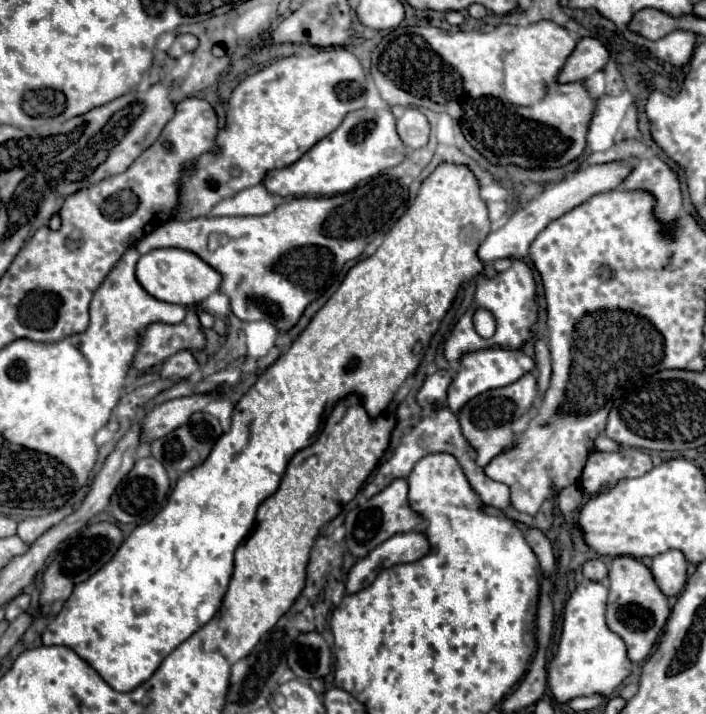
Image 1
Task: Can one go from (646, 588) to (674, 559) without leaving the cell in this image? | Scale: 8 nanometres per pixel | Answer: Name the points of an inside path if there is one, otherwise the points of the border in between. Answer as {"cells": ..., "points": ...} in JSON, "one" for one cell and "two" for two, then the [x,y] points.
{"cells":"two","points":[[650,569],[660,591],[671,600]]}

